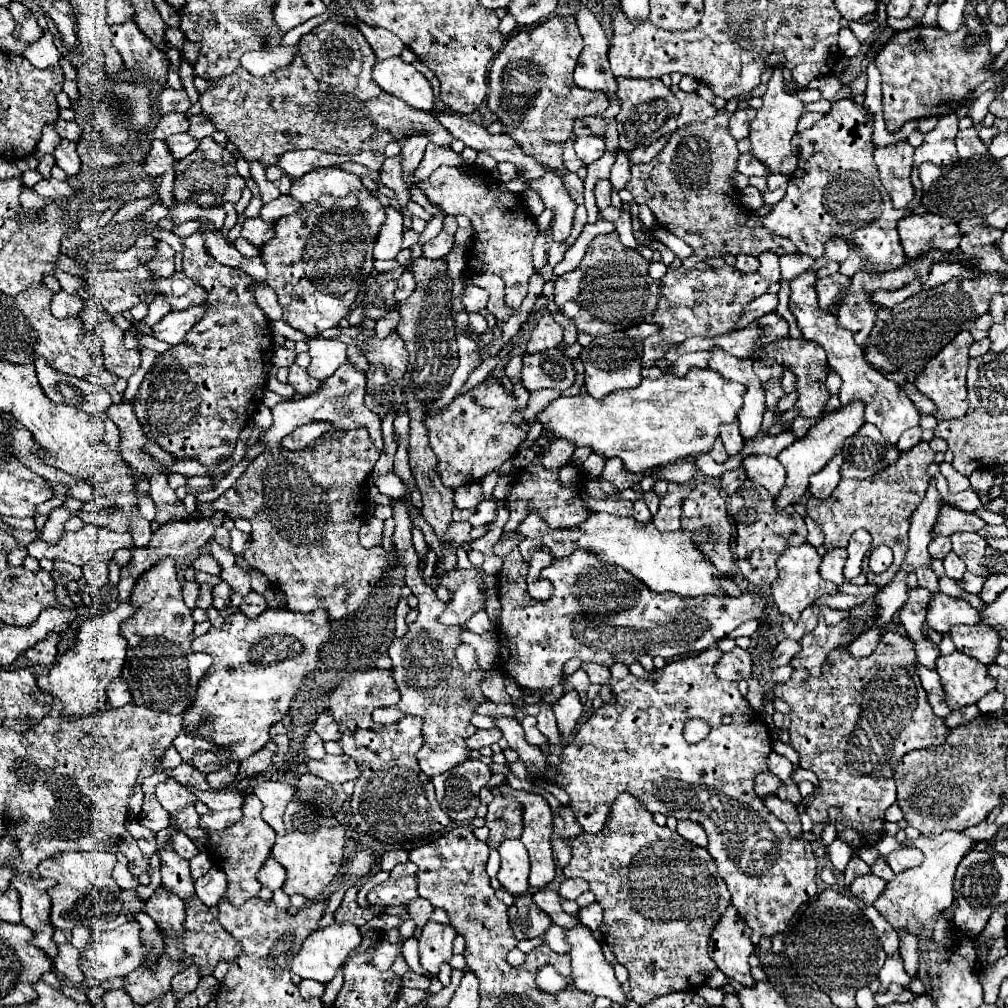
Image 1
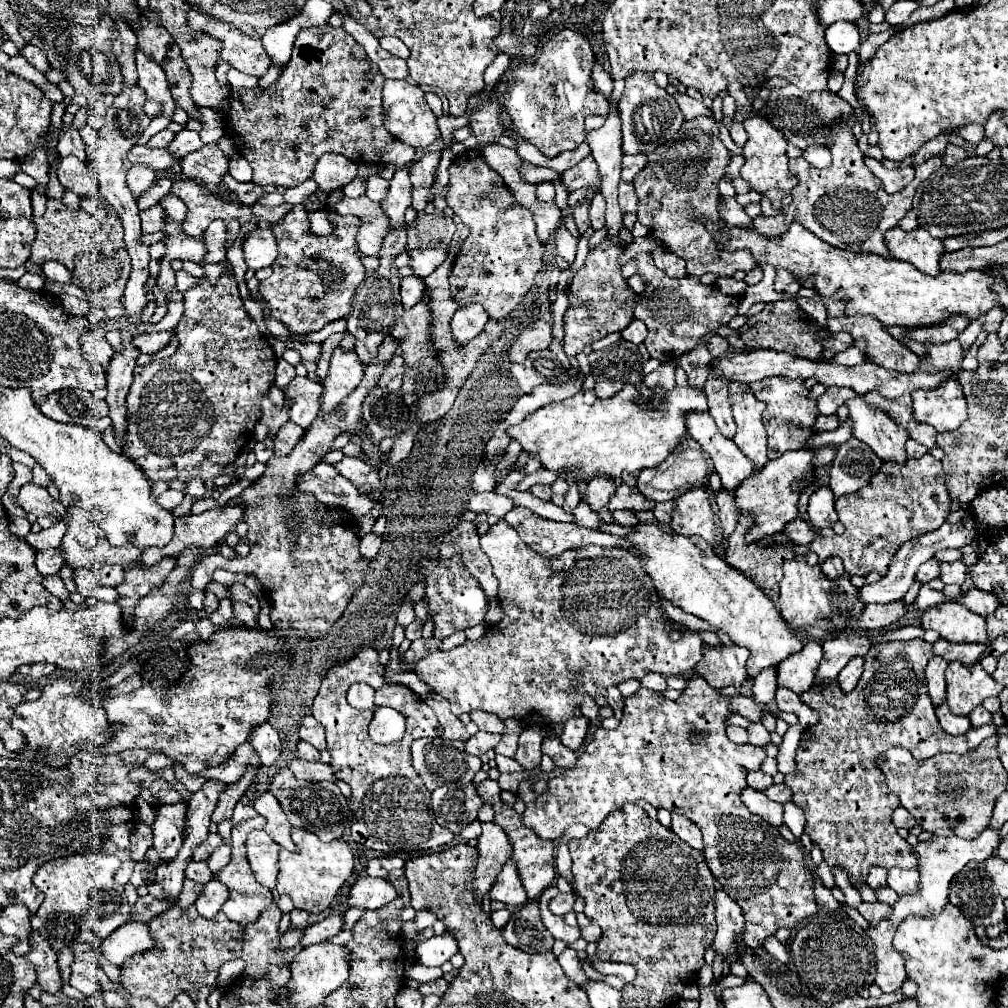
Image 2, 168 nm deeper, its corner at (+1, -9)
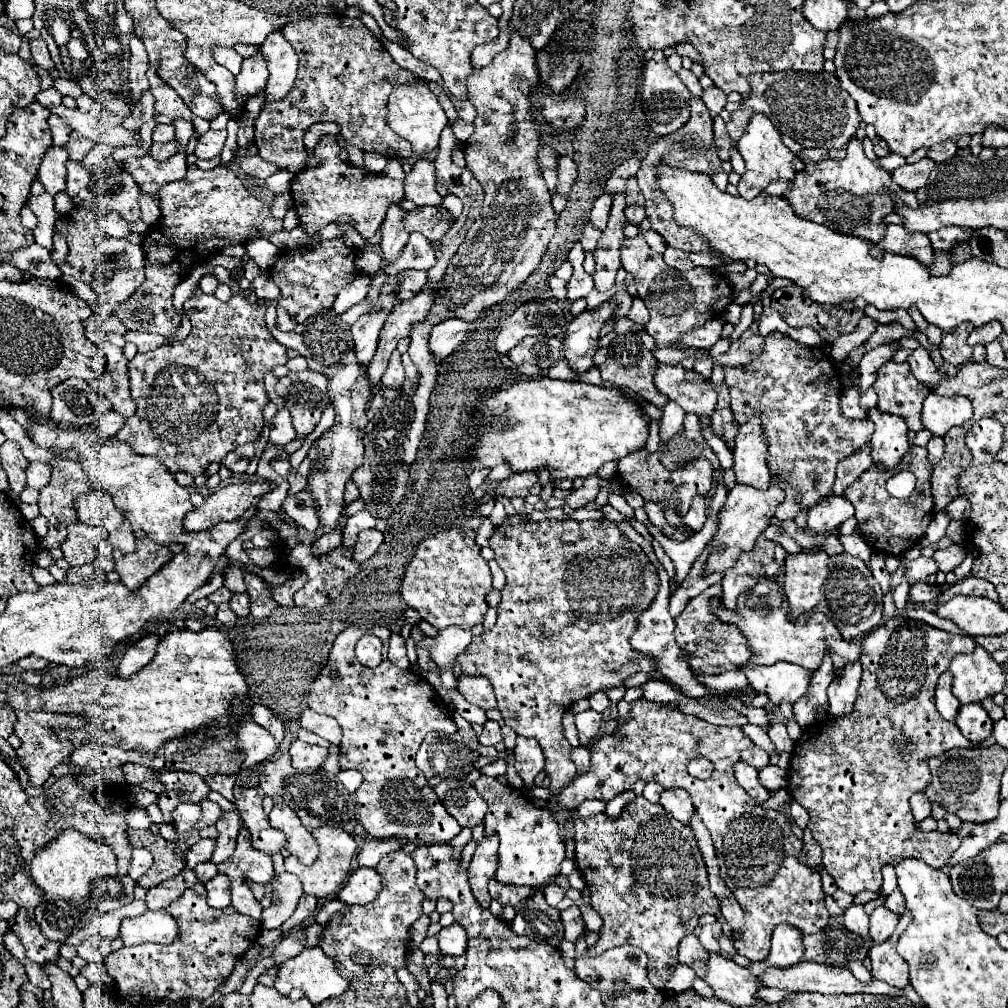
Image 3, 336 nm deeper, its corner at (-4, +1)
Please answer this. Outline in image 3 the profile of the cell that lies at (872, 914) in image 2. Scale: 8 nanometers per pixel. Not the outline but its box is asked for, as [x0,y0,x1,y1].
[871,905,899,943]

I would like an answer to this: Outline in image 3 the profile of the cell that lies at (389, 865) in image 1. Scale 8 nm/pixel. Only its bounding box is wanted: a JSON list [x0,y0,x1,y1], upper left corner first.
[359,839,401,867]

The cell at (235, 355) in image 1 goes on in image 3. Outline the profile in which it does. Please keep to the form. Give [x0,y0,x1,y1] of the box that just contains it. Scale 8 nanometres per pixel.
[117,287,287,475]

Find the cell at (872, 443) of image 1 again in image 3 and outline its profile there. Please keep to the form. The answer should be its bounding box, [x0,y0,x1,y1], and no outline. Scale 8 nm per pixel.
[833,443,873,495]

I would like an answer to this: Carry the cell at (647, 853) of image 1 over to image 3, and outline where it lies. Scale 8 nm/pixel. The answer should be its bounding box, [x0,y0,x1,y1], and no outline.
[575,797,721,989]

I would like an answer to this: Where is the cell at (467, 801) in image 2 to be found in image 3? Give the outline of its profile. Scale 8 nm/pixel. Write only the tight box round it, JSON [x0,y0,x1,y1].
[435,779,487,827]

